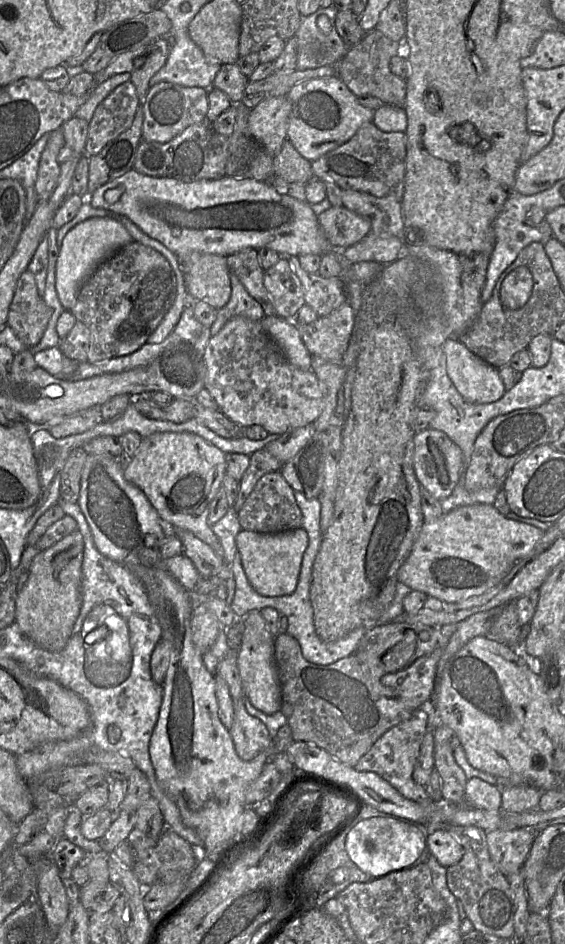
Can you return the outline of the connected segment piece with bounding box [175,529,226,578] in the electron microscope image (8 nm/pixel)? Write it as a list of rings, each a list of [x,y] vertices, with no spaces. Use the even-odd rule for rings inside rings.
[[[175,529],[183,544],[183,555],[191,559],[201,578],[217,576],[224,571],[226,562],[209,545],[197,538],[192,532]]]

